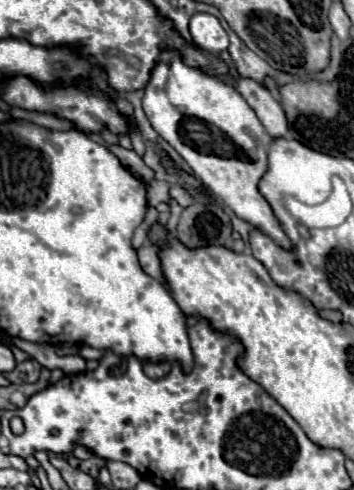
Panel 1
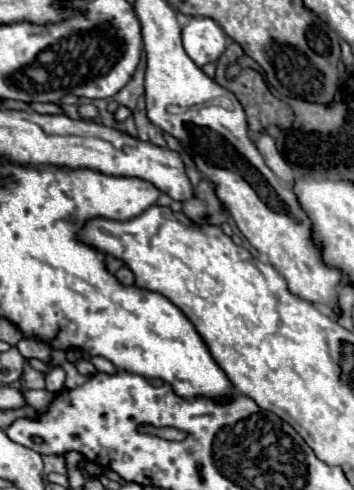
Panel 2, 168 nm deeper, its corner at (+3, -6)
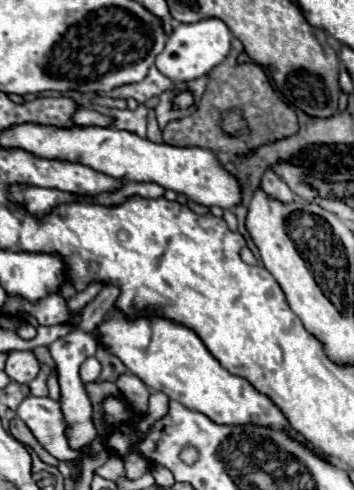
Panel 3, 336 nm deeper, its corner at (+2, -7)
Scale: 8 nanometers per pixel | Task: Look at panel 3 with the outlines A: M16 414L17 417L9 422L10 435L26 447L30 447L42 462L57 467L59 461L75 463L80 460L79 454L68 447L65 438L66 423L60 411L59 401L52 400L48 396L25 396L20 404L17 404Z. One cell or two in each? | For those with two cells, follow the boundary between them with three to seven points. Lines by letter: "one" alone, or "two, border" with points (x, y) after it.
A: two, border (17, 417), (37, 439), (59, 460)

